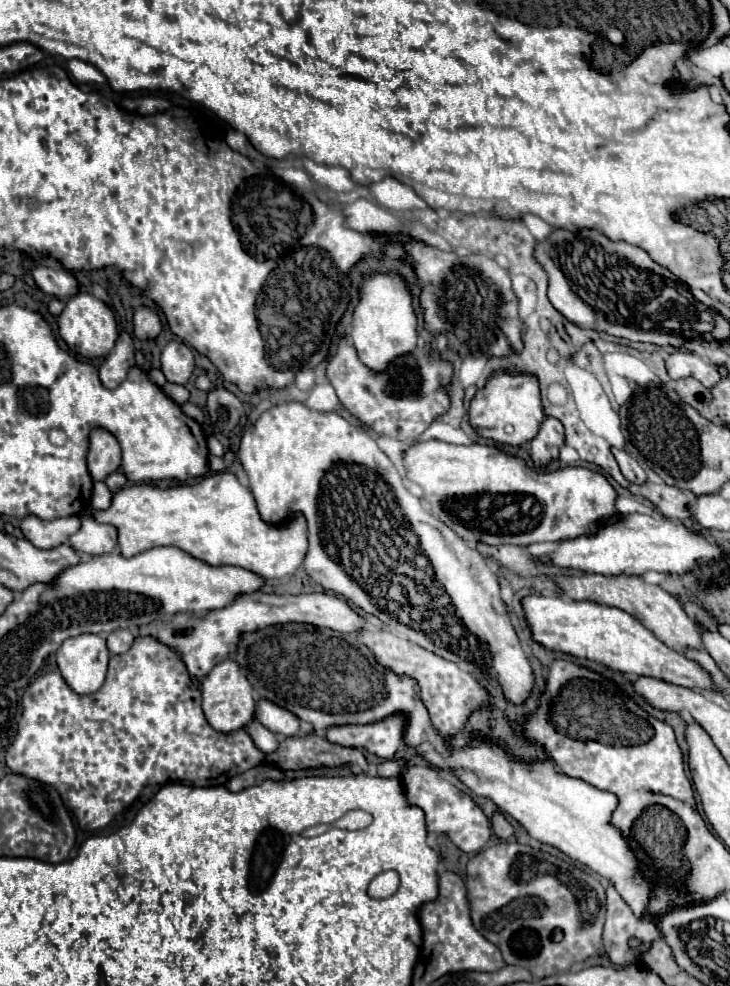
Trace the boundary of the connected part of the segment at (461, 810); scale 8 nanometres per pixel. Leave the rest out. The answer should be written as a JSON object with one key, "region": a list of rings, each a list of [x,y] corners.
{"region":[[[420,765],[420,767],[406,767],[400,775],[404,793],[410,805],[420,807],[426,815],[426,829],[428,833],[448,835],[450,841],[460,847],[464,853],[478,853],[490,839],[490,821],[482,813],[482,809],[464,793],[460,787],[444,779],[434,767]]]}

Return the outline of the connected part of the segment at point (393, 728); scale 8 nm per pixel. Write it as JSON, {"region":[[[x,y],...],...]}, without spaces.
{"region":[[[392,715],[376,725],[344,725],[326,731],[326,739],[336,745],[356,747],[374,753],[382,759],[392,759],[398,749],[402,749],[402,729],[404,717]]]}

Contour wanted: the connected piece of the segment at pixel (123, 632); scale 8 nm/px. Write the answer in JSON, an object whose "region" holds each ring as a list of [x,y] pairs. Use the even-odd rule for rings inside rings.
{"region":[[[116,629],[116,631],[112,631],[112,633],[106,635],[108,651],[110,651],[112,655],[126,653],[126,651],[132,647],[132,641],[134,641],[134,635],[132,635],[128,629]]]}

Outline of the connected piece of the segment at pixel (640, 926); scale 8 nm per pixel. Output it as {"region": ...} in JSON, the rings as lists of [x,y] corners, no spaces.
{"region":[[[608,889],[608,913],[604,925],[604,947],[612,963],[616,965],[630,965],[634,955],[628,947],[628,939],[638,937],[642,941],[660,939],[660,931],[656,929],[652,919],[636,919],[624,899],[614,891]]]}

